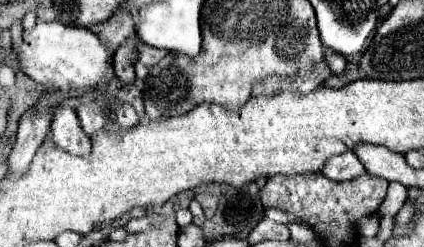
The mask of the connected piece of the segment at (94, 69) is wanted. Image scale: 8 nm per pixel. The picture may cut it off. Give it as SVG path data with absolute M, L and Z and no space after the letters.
M38 21L30 31L24 31L22 41L16 47L16 59L24 75L34 79L36 83L60 89L64 93L72 89L96 89L112 77L112 57L108 57L106 45L90 29L66 27L60 21Z

